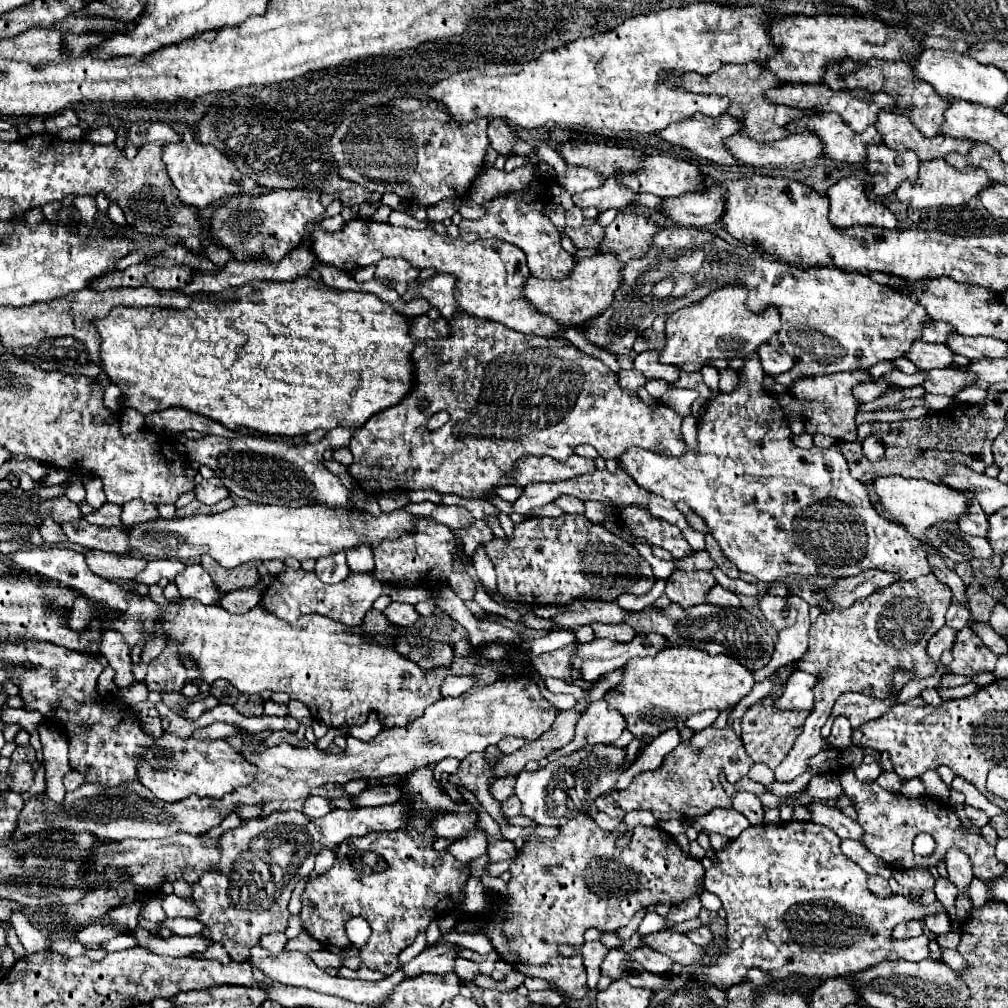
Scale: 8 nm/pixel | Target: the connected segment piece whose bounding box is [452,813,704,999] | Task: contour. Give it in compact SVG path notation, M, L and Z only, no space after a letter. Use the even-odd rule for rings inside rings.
M584 813L584 815L578 815L576 819L570 819L566 825L562 825L562 827L558 829L558 835L556 835L554 839L540 839L540 837L536 837L536 835L530 835L530 837L526 839L524 847L520 849L520 855L518 855L517 859L510 866L511 879L510 883L508 883L508 895L502 895L502 893L496 893L496 891L488 891L486 897L488 897L488 903L490 903L490 911L484 913L484 915L476 915L476 917L472 917L472 919L458 921L458 923L452 927L452 931L454 931L454 933L484 933L484 935L490 939L490 943L494 945L496 953L498 953L506 963L510 963L514 971L518 971L518 973L522 973L522 975L526 975L526 977L548 979L548 981L552 981L560 991L564 991L566 995L570 995L572 999L584 997L584 995L588 993L588 985L586 985L586 969L583 964L581 948L584 943L584 931L586 931L586 929L596 927L596 929L600 929L600 931L616 931L616 929L628 925L628 921L634 917L636 911L640 911L640 909L644 909L644 907L648 907L648 905L656 905L656 903L672 903L672 905L678 905L678 903L682 903L682 901L694 897L696 891L704 887L704 883L702 883L702 879L704 879L704 867L702 867L702 863L700 863L698 859L686 855L686 853L682 851L682 847L680 847L672 837L668 837L670 833L662 831L660 827L642 827L642 825L638 825L638 827L634 829L634 833L632 833L630 845L628 845L624 851L618 851L618 849L614 847L614 839L616 839L620 833L624 833L624 825L622 825L622 829L616 829L616 831L604 831L604 829L600 829L600 827L596 825L596 821L594 821L590 815ZM494 905L504 905L506 917L504 917L500 911L494 911ZM560 945L572 945L575 949L575 954L572 957L560 955Z

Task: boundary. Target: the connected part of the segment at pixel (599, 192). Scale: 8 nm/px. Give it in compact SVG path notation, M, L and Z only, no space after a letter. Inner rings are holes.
M606 177L602 187L575 194L572 200L583 209L596 207L598 211L606 211L630 205L634 201L634 193L628 187L620 187L614 177Z

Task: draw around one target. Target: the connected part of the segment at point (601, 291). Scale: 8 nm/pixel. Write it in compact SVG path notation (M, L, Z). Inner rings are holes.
M594 255L586 259L578 259L572 275L568 279L536 279L528 277L524 283L524 297L536 311L556 319L560 325L576 325L584 323L596 315L600 315L606 307L610 307L614 291L620 285L620 269L622 263L616 261L614 255Z

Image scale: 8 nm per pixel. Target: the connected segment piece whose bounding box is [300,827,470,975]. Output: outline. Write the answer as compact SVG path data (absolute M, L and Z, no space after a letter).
M404 827L404 831L378 831L378 833L372 831L372 835L362 835L348 839L348 843L340 843L340 847L336 847L336 863L332 865L332 869L326 871L324 875L310 877L306 883L306 889L302 893L302 911L300 911L304 929L322 945L344 947L348 945L348 937L342 937L344 923L350 917L358 915L364 917L370 923L372 935L368 943L360 949L360 957L368 969L380 971L382 975L392 975L398 969L400 951L414 943L418 931L424 931L434 917L442 915L442 911L458 909L462 899L462 887L470 877L468 863L462 865L448 851L432 849L430 847L432 841L434 841L432 829Z

